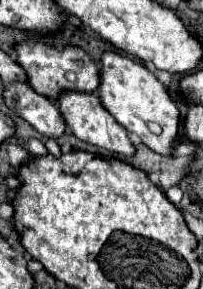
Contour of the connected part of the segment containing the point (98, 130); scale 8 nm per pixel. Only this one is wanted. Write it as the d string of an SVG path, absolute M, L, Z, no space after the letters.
M65 91L59 95L57 99L61 117L67 125L67 129L71 129L71 133L91 145L97 145L101 149L107 149L111 153L119 153L119 155L133 155L135 153L135 145L129 141L125 127L117 125L117 121L113 119L113 115L107 113L107 109L103 109L99 97L95 93L81 93L81 91Z

